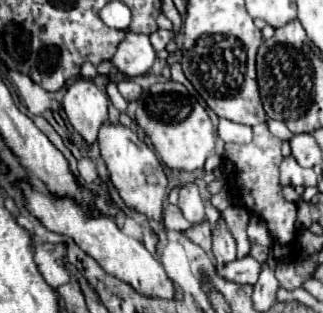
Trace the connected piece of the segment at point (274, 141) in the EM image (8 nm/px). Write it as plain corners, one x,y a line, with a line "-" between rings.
266,123
254,125
254,139
248,145
234,145
234,143
224,145
224,171
234,205
242,205
246,211
260,217
276,243
290,245
298,237
296,203
288,203
282,197
282,185
278,181
278,165
282,163
284,157
280,153
280,147
282,141
268,131

